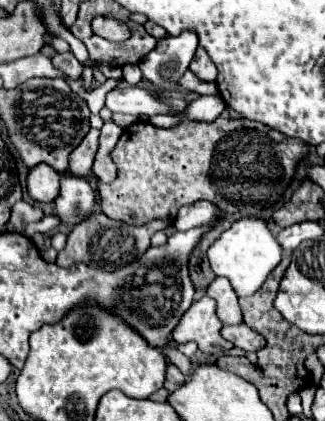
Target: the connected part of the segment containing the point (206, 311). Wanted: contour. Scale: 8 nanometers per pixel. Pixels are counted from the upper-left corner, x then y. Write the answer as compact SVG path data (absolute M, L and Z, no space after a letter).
M209 296L193 302L193 306L181 316L179 324L173 330L173 340L181 342L197 342L199 350L205 354L227 354L231 342L221 338L221 322L215 314L215 302Z

